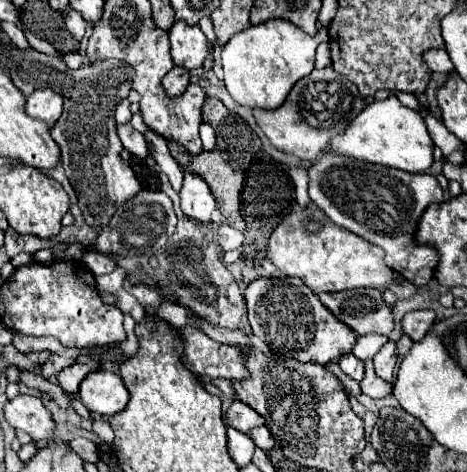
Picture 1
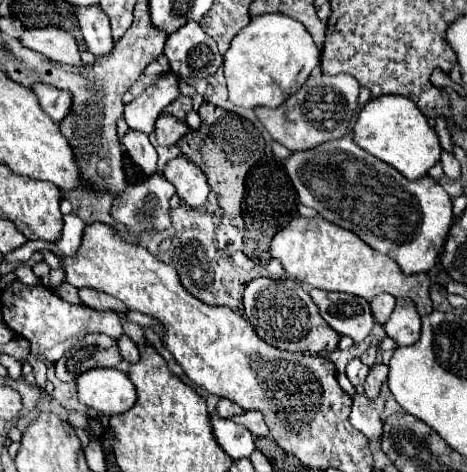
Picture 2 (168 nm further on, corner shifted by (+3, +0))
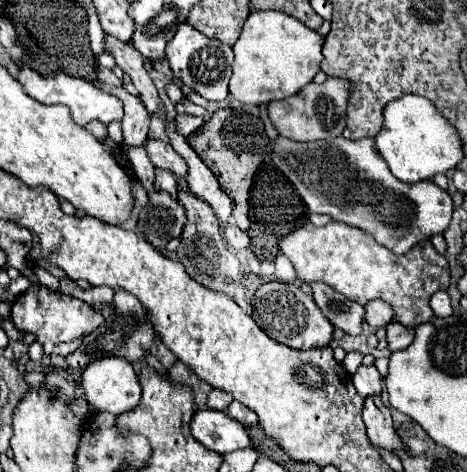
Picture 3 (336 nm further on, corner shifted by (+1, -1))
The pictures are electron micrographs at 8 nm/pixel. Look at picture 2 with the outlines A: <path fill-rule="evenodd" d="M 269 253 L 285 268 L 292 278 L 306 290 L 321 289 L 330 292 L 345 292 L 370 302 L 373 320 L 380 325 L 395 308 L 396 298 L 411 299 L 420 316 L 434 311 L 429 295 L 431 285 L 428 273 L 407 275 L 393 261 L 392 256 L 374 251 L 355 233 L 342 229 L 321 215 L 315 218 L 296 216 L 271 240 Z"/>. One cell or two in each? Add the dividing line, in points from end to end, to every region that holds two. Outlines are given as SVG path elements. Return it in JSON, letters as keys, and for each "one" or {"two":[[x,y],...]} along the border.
{"A":{"two":[[396,297],[386,292],[380,292],[370,302]]}}

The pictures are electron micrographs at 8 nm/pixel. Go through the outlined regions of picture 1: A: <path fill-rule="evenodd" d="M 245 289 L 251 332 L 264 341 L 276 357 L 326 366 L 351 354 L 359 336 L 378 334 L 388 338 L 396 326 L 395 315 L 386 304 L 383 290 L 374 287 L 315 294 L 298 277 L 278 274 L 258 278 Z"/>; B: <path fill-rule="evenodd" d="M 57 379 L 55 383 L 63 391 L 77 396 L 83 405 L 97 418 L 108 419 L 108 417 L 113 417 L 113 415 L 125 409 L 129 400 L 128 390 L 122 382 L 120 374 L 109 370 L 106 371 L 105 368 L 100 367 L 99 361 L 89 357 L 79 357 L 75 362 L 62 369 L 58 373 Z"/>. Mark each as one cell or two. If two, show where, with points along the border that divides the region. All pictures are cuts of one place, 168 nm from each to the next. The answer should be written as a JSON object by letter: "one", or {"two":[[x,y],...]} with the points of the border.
{"A":{"two":[[317,294],[319,300],[335,318],[341,320],[359,335]]},"B":{"two":[[99,366],[78,385],[77,395]]}}

